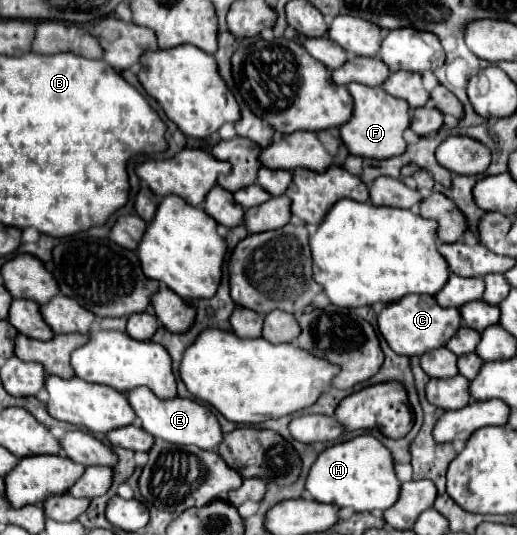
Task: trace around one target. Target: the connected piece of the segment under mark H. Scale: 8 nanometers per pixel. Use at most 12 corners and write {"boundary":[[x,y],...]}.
{"boundary":[[372,435],[324,449],[304,485],[356,511],[396,503],[390,451]]}

